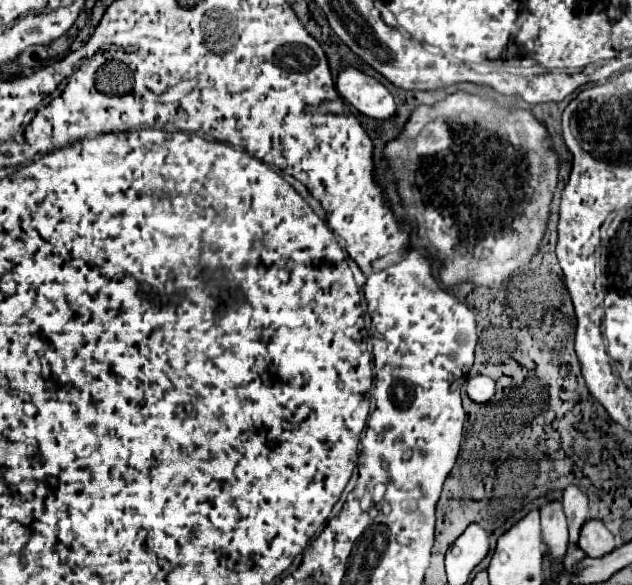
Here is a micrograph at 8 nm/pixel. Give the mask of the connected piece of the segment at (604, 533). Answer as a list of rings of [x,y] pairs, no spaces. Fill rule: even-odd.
[[[587,519],[579,531],[579,547],[587,557],[603,557],[615,549],[615,537],[601,519]]]

